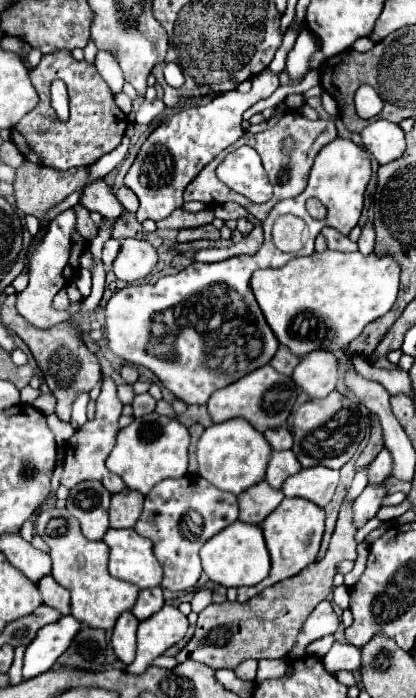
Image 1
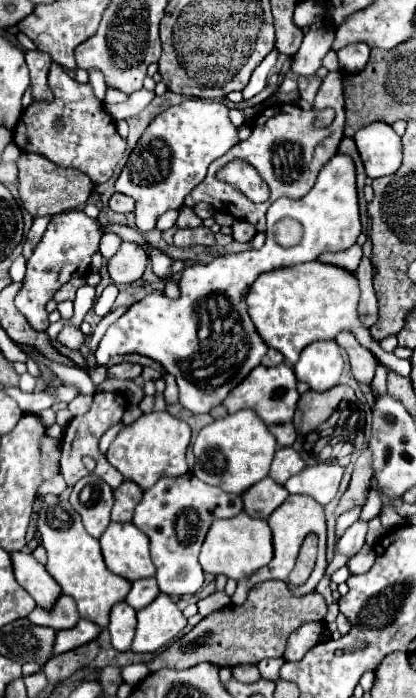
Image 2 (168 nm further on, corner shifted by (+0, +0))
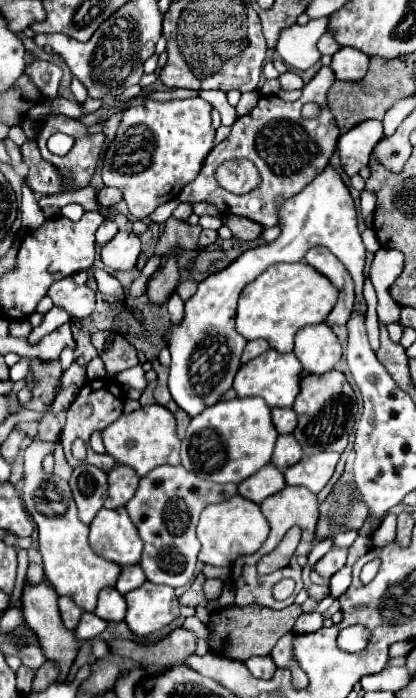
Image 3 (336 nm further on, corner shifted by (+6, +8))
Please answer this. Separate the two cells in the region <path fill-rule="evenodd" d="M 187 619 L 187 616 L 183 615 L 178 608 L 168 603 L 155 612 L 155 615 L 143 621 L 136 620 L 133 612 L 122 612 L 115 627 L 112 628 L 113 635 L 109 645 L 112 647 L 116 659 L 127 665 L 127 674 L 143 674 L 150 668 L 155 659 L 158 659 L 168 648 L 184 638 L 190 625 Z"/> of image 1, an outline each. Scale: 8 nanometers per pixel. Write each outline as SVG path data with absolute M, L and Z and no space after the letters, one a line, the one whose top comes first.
M166 603L158 612L155 612L155 615L140 621L136 632L136 656L133 663L126 666L127 674L143 674L150 668L155 659L158 659L168 648L181 641L190 625L187 619L187 616L183 615L178 608Z
M122 612L117 619L115 627L112 628L110 647L116 655L116 659L126 665L132 664L136 656L136 632L139 627L133 612Z

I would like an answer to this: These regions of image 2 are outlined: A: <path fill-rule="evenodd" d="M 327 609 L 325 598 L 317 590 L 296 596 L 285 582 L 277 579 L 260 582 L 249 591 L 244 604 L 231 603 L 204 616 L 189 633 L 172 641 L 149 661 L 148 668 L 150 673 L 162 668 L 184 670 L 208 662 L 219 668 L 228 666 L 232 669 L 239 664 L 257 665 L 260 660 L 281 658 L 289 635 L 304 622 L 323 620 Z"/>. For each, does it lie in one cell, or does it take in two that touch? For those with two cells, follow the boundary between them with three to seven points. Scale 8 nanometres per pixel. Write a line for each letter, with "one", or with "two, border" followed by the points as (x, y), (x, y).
A: one

